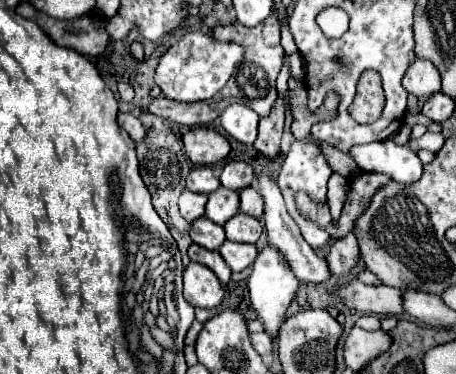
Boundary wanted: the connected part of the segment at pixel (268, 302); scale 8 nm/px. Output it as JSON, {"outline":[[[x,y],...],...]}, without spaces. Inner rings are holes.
{"outline":[[[266,244],[258,256],[256,256],[256,262],[254,262],[254,272],[252,276],[248,278],[248,290],[250,290],[250,302],[252,302],[252,308],[258,316],[258,320],[262,322],[266,334],[270,334],[270,338],[278,338],[278,332],[280,332],[280,326],[284,324],[286,320],[286,310],[290,306],[290,302],[296,298],[298,294],[298,288],[300,288],[300,280],[294,276],[292,268],[288,266],[286,258],[280,254],[278,248]]]}

